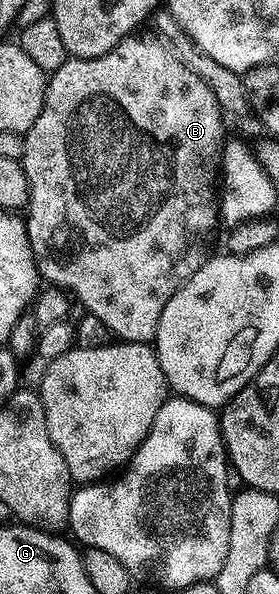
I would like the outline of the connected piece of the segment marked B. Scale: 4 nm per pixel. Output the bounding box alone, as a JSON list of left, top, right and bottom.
[21,36,227,343]

